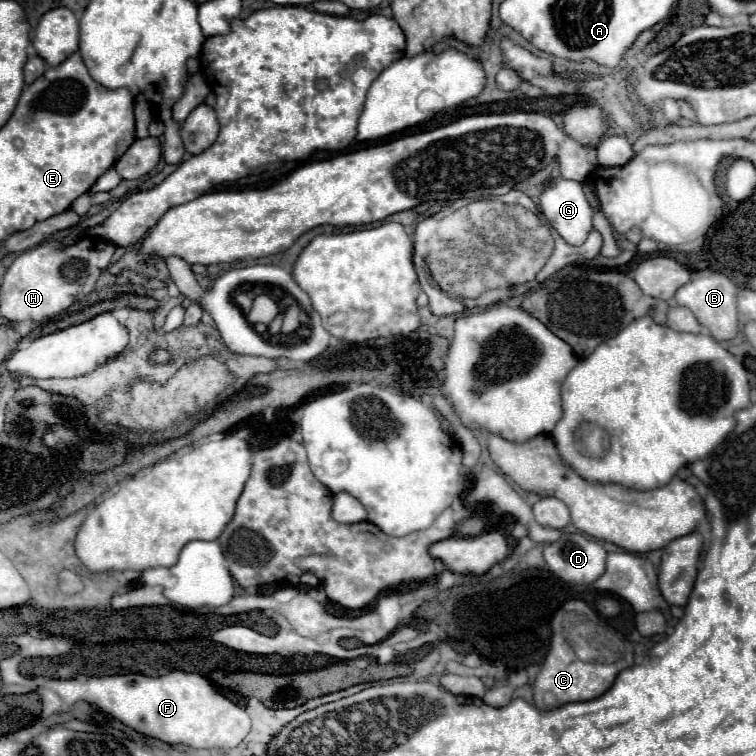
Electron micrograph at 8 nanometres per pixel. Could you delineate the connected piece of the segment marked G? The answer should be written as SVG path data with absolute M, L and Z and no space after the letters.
M553 179L541 193L541 213L569 245L585 243L593 231L595 211L577 181Z

